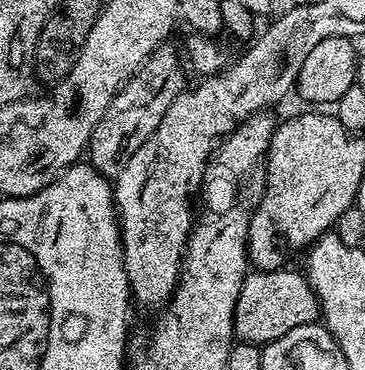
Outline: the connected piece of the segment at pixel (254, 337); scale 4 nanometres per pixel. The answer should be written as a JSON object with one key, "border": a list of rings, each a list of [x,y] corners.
{"border":[[[284,267],[274,272],[253,270],[246,275],[233,315],[233,331],[238,341],[264,346],[275,338],[283,338],[295,326],[318,323],[321,306],[317,303],[317,291],[309,284],[308,275],[289,271]]]}

